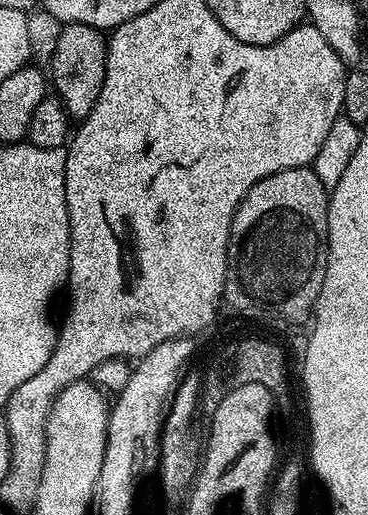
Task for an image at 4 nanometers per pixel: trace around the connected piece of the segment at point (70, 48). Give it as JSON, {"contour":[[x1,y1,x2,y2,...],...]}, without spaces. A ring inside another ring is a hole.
{"contour":[[68,23,61,29,64,30,57,35,56,46,52,49,52,73,50,69,50,81,54,86,55,96,59,97,60,101,63,102,64,109,67,110,69,118,73,122,79,123,90,115,90,111,102,91,104,72,106,71,106,59,108,58,108,47,105,34,90,25]]}

